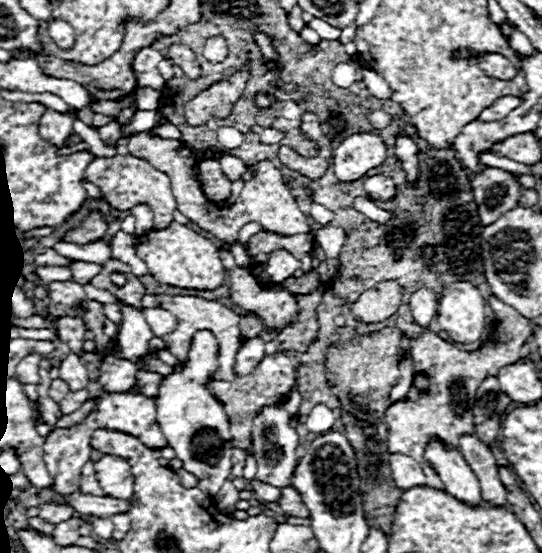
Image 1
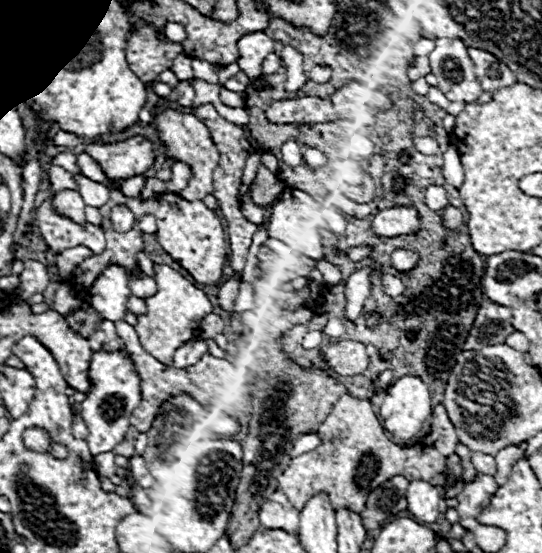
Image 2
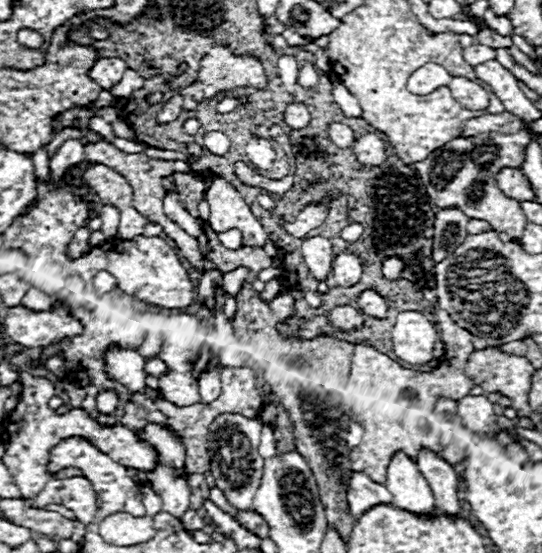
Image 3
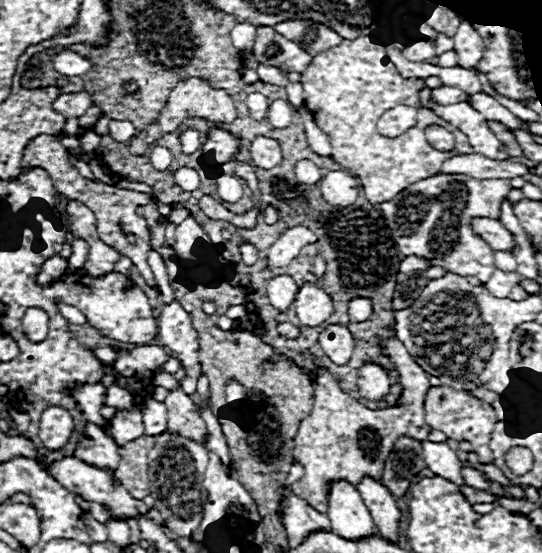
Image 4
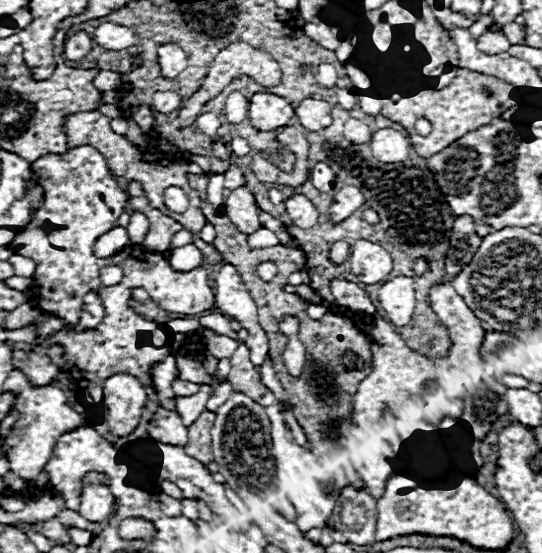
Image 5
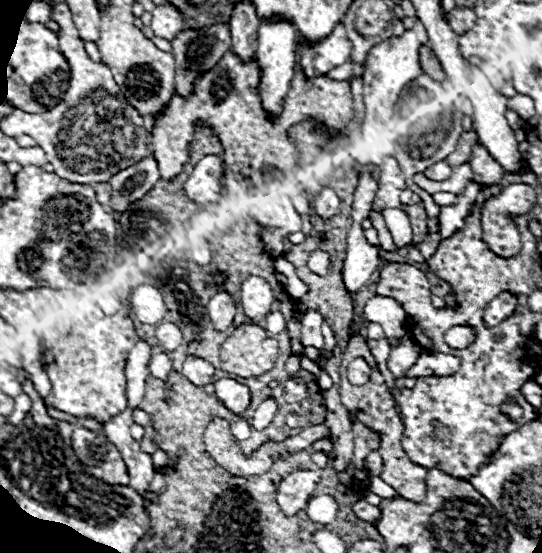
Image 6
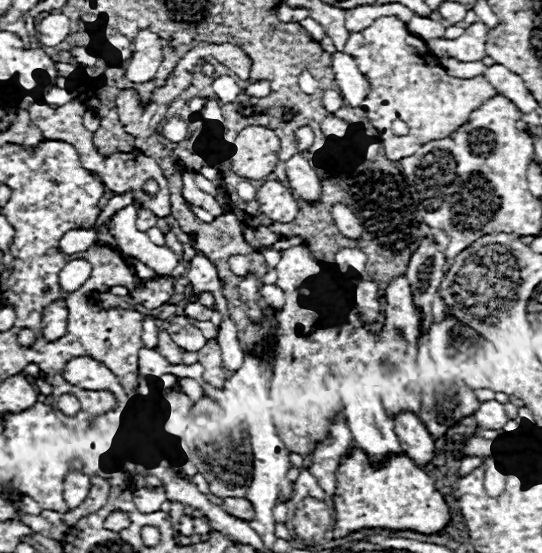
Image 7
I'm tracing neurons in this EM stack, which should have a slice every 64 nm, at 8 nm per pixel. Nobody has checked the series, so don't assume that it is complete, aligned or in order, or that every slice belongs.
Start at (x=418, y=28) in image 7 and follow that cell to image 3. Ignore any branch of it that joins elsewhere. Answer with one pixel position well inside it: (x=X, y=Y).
(x=505, y=84)

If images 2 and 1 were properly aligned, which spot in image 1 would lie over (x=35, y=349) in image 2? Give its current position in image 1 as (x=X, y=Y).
(x=109, y=435)

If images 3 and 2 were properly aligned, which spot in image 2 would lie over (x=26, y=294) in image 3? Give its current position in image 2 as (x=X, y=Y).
(x=64, y=188)

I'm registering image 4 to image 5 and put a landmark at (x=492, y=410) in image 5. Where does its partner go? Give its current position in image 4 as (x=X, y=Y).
(x=411, y=464)

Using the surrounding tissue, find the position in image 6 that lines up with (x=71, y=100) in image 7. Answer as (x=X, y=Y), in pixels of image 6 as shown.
(x=383, y=489)

